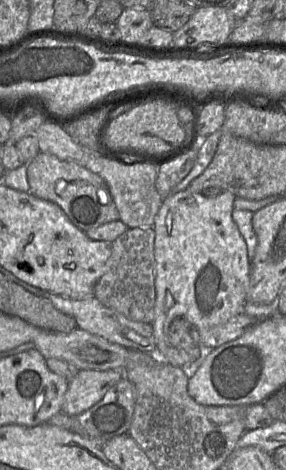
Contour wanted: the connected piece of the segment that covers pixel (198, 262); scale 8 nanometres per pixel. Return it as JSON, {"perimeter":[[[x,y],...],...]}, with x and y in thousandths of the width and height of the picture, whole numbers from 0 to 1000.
{"perimeter":[[[654,400],[598,409],[573,419],[542,460],[535,487],[545,643],[542,674],[528,689],[545,728],[545,753],[591,777],[657,787],[692,777],[671,772],[657,749],[612,738],[591,721],[587,700],[612,677],[654,679],[689,704],[699,704],[766,694],[825,672],[857,668],[878,553],[860,515],[811,464],[822,421],[825,415],[783,402],[752,419],[724,419],[710,411],[671,409]]]}

